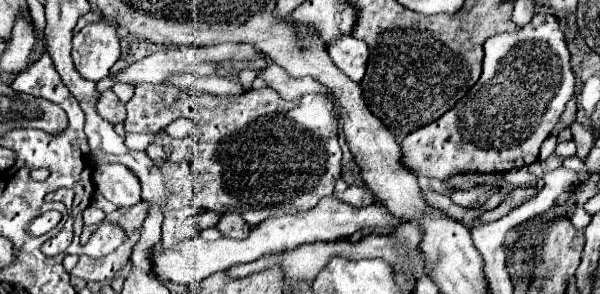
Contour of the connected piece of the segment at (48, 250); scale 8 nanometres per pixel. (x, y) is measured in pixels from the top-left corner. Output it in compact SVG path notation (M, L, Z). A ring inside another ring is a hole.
M70 215L68 221L66 221L66 235L56 235L56 237L48 239L48 241L42 245L42 253L44 253L44 255L64 253L66 247L72 243L72 225L74 225L74 217Z

